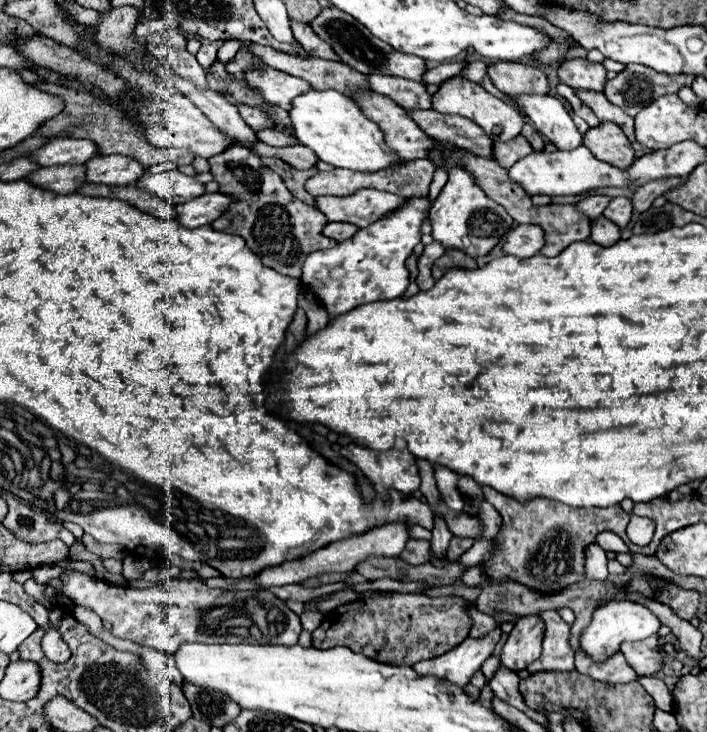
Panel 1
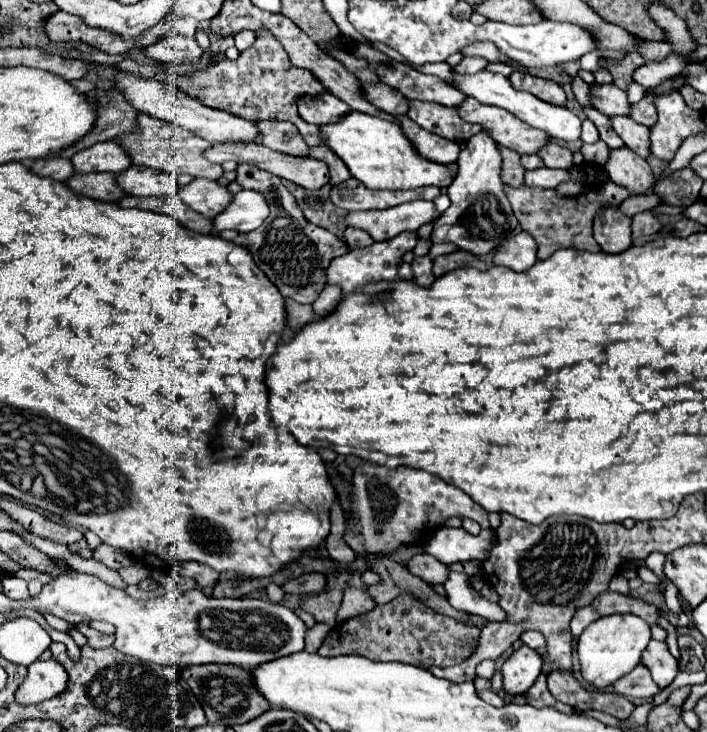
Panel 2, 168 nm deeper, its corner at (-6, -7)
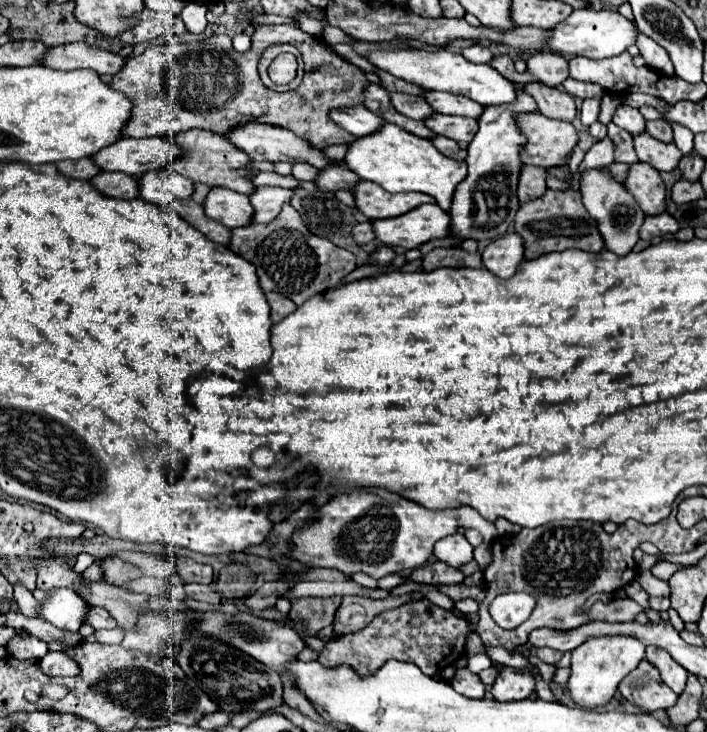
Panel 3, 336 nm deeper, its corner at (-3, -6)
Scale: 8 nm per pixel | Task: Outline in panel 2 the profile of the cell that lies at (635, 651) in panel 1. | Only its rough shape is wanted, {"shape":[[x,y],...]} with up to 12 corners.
{"shape":[[651,641],[641,663],[659,687],[679,671],[667,643]]}

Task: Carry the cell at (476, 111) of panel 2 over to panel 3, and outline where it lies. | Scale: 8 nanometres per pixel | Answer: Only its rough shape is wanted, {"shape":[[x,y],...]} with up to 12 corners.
{"shape":[[518,118],[528,144],[524,164],[564,166],[578,144],[568,122]]}

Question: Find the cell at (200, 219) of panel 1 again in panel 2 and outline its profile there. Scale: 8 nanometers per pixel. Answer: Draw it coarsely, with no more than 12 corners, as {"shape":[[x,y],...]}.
{"shape":[[239,191],[213,217],[213,231],[257,229],[269,207],[261,193]]}

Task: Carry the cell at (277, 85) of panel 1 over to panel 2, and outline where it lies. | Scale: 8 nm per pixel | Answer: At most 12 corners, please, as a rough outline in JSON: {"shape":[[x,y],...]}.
{"shape":[[331,93],[299,97],[307,123],[333,123],[349,105]]}

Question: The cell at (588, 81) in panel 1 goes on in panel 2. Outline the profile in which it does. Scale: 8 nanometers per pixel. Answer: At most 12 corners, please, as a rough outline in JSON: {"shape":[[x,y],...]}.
{"shape":[[591,83],[591,105],[603,115],[627,115],[627,93],[615,83]]}

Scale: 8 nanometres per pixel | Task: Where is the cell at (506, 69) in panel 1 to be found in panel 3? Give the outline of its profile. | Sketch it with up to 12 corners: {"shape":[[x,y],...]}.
{"shape":[[526,84],[540,114],[574,120],[574,96],[544,84]]}

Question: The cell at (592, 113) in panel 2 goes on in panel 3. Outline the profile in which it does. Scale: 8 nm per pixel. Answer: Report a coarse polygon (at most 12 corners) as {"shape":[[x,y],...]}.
{"shape":[[608,124],[614,158],[624,164],[640,162],[632,134]]}

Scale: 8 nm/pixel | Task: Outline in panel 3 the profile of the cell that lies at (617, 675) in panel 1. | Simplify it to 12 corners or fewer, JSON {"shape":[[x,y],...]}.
{"shape":[[648,660],[618,690],[642,712],[666,710],[678,694]]}

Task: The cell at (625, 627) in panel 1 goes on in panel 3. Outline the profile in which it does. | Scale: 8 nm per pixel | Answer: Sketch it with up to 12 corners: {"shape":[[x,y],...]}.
{"shape":[[628,636],[588,638],[572,652],[570,698],[594,710],[644,658]]}

